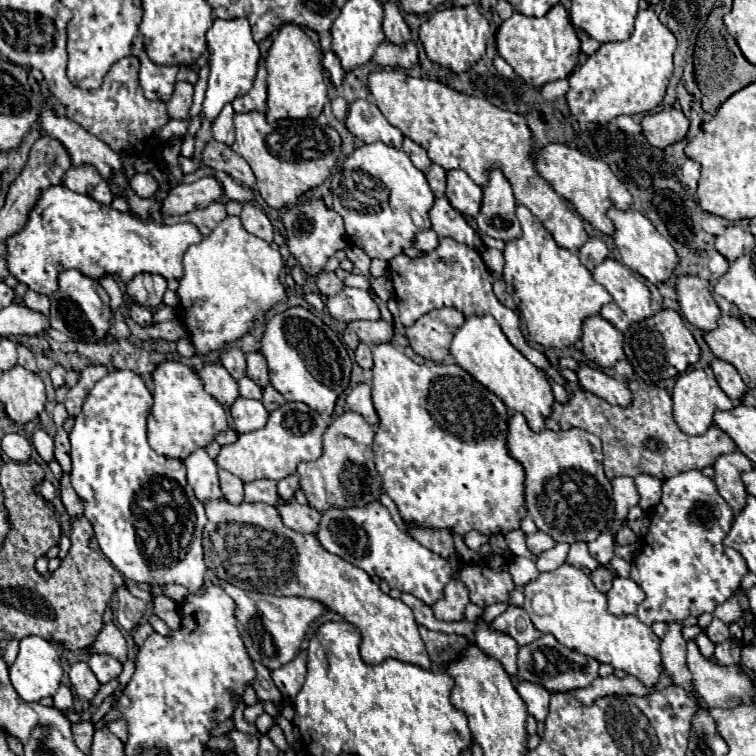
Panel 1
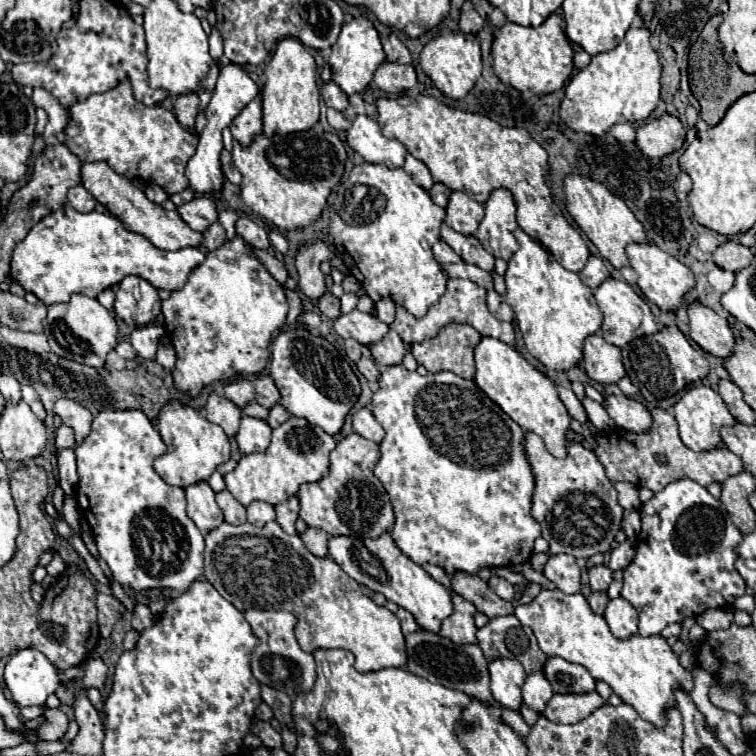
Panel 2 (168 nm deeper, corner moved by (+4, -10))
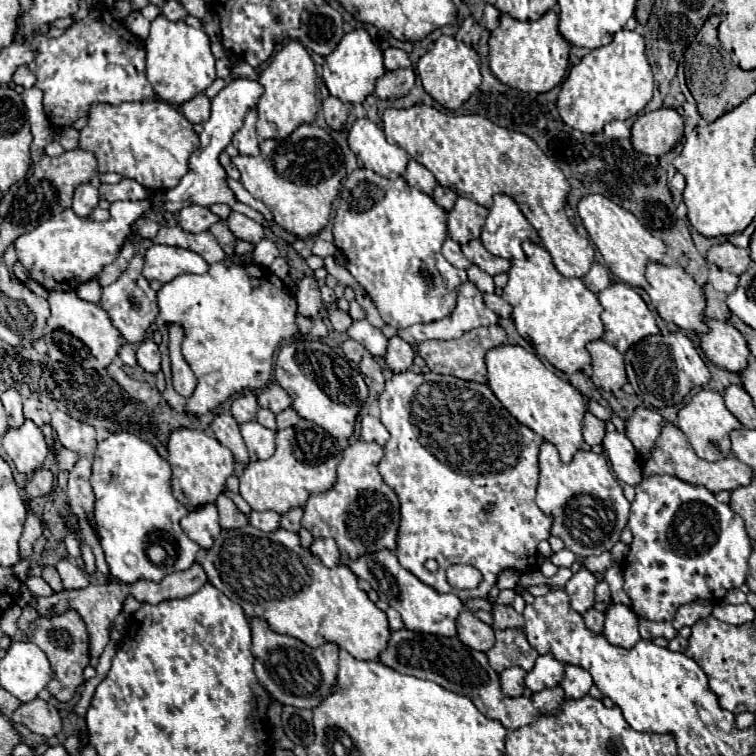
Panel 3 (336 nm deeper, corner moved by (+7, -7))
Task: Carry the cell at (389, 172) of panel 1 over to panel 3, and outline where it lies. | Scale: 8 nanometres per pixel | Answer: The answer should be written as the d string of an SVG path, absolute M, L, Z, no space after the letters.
M367 168L353 170L343 182L341 200L333 218L333 236L335 246L347 258L347 270L371 296L385 324L401 330L413 324L429 324L447 318L455 310L457 290L465 284L467 274L451 266L441 254L441 246L447 238L447 212L437 206L431 196L411 188L403 178L387 180Z

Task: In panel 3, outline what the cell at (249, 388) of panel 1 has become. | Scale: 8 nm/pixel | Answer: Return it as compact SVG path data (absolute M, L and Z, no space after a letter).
M259 408L257 412L257 422L269 430L277 430L277 422L275 422L275 414L265 410L265 408Z

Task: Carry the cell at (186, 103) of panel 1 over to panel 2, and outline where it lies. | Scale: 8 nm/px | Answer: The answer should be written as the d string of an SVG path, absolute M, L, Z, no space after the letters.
M196 93L178 95L174 101L174 115L182 127L194 129L194 119L198 115L198 95Z

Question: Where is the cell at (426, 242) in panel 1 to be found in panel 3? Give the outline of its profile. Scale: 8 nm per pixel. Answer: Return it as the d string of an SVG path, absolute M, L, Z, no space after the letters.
M447 238L445 240L445 244L443 244L443 256L455 266L455 268L469 268L471 266L471 262L463 256L463 252L461 252L461 246L455 242L455 240L451 240L451 238Z

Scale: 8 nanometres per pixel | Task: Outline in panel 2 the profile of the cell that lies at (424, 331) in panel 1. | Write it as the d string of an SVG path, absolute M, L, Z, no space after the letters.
M462 323L444 325L436 337L412 343L414 359L428 369L428 373L452 371L464 379L474 379L472 349L480 341L480 333Z

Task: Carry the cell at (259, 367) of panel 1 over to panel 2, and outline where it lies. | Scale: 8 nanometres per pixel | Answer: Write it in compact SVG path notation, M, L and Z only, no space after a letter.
M258 375L254 379L254 391L256 391L256 401L266 409L276 405L280 399L280 393L270 375Z

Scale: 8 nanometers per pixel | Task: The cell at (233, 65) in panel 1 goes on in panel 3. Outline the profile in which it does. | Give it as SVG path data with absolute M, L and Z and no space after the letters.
M239 78L239 80L233 80L231 84L227 84L227 86L211 100L211 118L203 124L203 132L199 134L201 146L199 146L197 152L191 156L191 170L189 170L189 174L183 176L181 182L179 182L175 188L163 192L163 194L161 194L163 200L161 200L159 204L153 204L151 210L149 210L143 218L137 218L137 220L131 224L131 234L129 234L127 242L131 242L131 240L155 238L155 234L159 232L161 224L165 222L163 212L175 214L175 212L179 212L179 210L185 208L185 206L193 206L193 204L197 204L197 206L211 206L211 204L215 204L215 202L223 202L223 204L229 204L233 210L237 210L237 212L253 218L253 220L257 220L259 224L263 224L265 228L269 228L275 236L279 236L279 238L283 238L283 240L293 240L293 248L295 248L303 258L311 254L311 248L309 248L303 240L291 236L289 232L285 232L285 230L283 230L281 226L277 226L277 224L269 224L257 210L241 204L241 202L235 198L235 194L229 190L229 186L225 184L225 176L227 176L227 174L225 174L223 166L219 164L219 154L221 154L221 152L227 148L227 144L233 140L233 134L241 128L247 110L257 104L257 100L259 100L261 94L263 94L263 88L261 88L259 82L251 82L251 80Z

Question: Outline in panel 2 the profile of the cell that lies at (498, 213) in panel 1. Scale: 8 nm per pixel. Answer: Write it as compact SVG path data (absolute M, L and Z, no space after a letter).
M494 189L490 199L484 203L484 209L486 215L480 221L476 239L488 253L508 261L518 251L518 243L514 239L518 223L512 193L508 189Z

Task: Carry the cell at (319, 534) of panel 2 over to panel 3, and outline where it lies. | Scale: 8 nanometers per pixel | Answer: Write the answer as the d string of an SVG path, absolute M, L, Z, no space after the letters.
M325 538L325 540L315 540L311 546L311 552L315 556L321 558L321 562L329 568L335 568L341 564L341 550L337 548L333 538Z

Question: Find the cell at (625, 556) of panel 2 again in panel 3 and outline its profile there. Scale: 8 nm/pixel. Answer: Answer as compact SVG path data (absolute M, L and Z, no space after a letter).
M603 552L599 556L587 556L583 558L583 566L593 574L605 574L605 570L611 566L611 554Z

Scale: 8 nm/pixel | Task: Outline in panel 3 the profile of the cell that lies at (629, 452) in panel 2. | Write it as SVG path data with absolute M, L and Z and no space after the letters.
M665 424L665 426L663 426L655 450L653 450L651 456L643 462L643 474L645 474L645 476L651 476L651 474L671 474L671 476L675 476L675 478L679 478L679 480L683 480L683 482L687 482L687 484L705 486L705 488L707 488L709 492L713 492L713 494L717 494L719 490L733 492L733 490L737 490L737 488L741 488L741 486L747 486L747 484L751 482L751 478L753 478L753 470L751 470L747 464L739 462L735 456L729 456L729 458L719 460L719 462L701 460L701 458L693 452L693 448L691 448L689 440L685 438L685 434L683 434L679 428L671 426L671 424Z

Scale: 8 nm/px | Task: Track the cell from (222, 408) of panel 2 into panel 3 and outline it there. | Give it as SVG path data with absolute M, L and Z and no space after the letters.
M219 414L219 416L215 416L211 428L215 432L215 438L225 448L229 448L233 452L237 462L249 464L249 456L247 456L247 448L245 448L245 442L241 438L241 432L239 432L239 424L233 420L231 414Z

